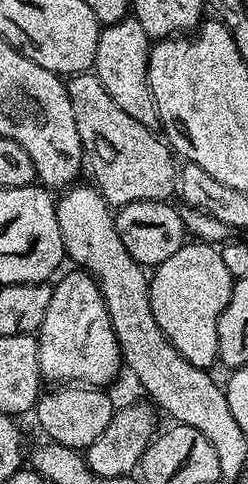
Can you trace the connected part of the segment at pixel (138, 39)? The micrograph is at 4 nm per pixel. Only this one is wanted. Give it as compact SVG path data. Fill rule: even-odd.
M129 16L101 29L98 36L98 52L94 73L99 78L102 88L110 92L110 100L122 108L122 112L134 116L138 124L153 128L160 126L160 117L154 104L152 89L148 83L148 51L150 39L138 24L135 17Z

